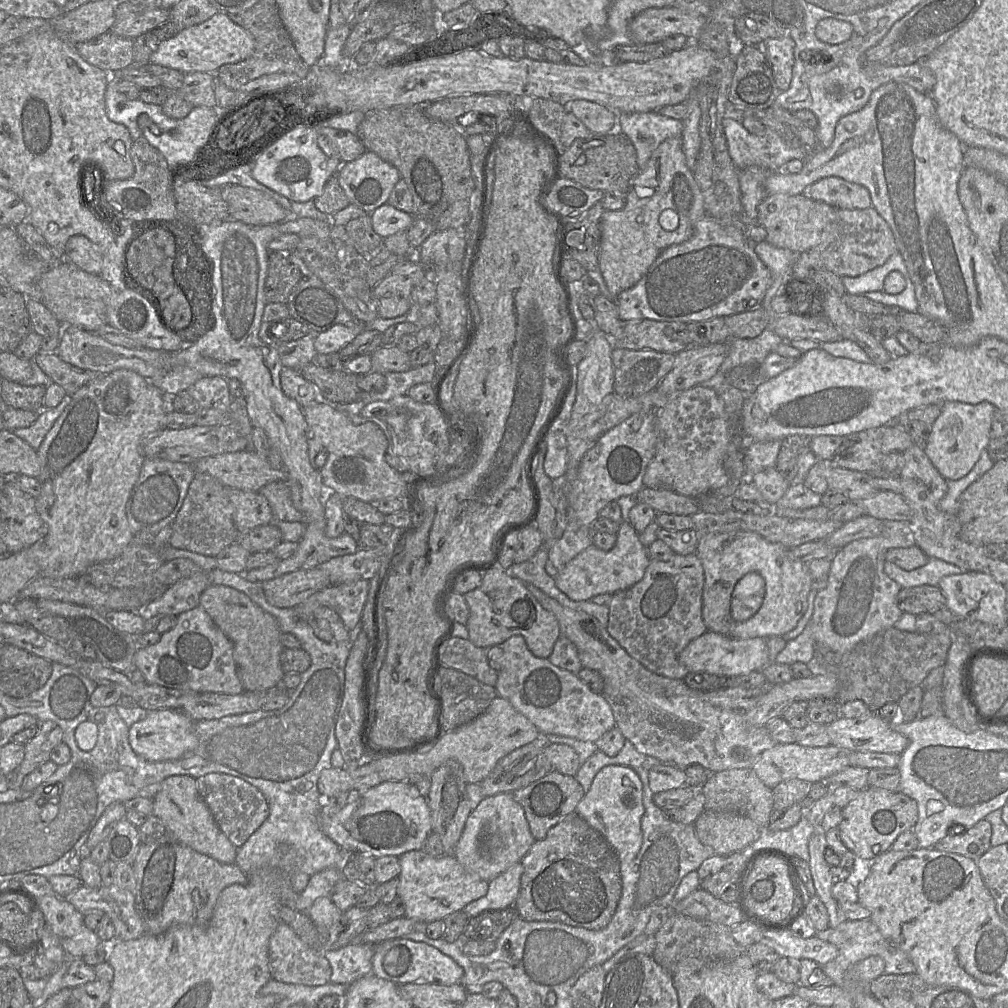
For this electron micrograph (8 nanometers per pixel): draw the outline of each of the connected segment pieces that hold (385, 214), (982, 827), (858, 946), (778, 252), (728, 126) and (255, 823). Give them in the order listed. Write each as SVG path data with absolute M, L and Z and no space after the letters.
M388 203L379 206L369 215L374 232L382 238L399 231L407 231L414 220L413 215L398 210Z
M982 819L970 828L959 828L939 840L934 848L977 861L990 847L991 824Z
M870 919L846 920L837 927L829 927L824 932L816 933L816 935L838 948L838 956L827 964L820 966L824 973L832 979L833 983L842 988L844 988L845 976L848 970L870 956L879 956L883 959L885 974L909 974L915 972L915 966L909 957L894 944L886 940Z
M766 240L758 242L754 246L754 251L772 275L772 283L762 301L762 306L772 319L779 315L773 312L771 301L776 295L784 293L787 283L793 279L791 278L791 267L799 254L775 247Z
M724 118L722 125L729 154L738 170L758 166L785 173L784 166L799 158L788 152L787 144L775 131L766 128L763 135L754 135L741 122L731 118Z
M209 773L196 779L198 792L211 811L220 830L237 848L269 816L269 806L262 792L245 780L224 773Z

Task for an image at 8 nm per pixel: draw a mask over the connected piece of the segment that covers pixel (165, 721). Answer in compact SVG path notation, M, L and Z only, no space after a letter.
M150 710L147 716L129 726L128 740L133 751L150 762L181 759L198 744L195 721L179 710Z

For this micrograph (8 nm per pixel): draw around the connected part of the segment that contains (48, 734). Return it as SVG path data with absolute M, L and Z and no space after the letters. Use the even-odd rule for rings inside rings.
M54 721L39 723L39 731L25 744L25 755L22 763L10 773L6 774L9 789L21 788L26 775L50 760L54 747L63 742L63 731Z

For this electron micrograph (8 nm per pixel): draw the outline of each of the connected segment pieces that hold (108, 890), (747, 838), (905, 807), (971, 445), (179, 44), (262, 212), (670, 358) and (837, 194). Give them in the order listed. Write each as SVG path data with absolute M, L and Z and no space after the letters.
M81 885L78 889L66 895L64 899L71 903L81 913L91 910L102 910L108 914L115 927L114 941L126 941L139 938L144 934L144 923L135 907L135 894L121 889L116 885L91 888Z
M704 810L694 828L699 841L720 856L745 850L761 835L761 827L735 812Z
M866 787L861 790L844 808L842 808L842 819L838 828L855 857L864 860L864 868L866 868L866 863L870 864L870 862L872 862L877 856L890 850L893 843L901 833L913 829L917 820L918 805L911 797L900 791Z
M949 401L941 406L941 414L931 426L924 452L945 480L958 480L972 470L981 452L987 447L996 408L987 401L974 405Z
M217 12L203 23L180 30L174 37L159 42L157 50L150 57L150 64L158 64L182 72L184 75L193 72L215 73L221 66L243 61L254 51L255 41L250 32L234 23L226 13Z
M225 185L220 194L227 203L229 218L250 226L285 221L286 210L267 194L239 185Z
M613 348L611 357L613 391L624 398L637 397L655 389L676 359L673 353L623 348Z
M835 176L815 182L808 187L806 195L814 201L840 209L866 209L872 206L867 188Z

